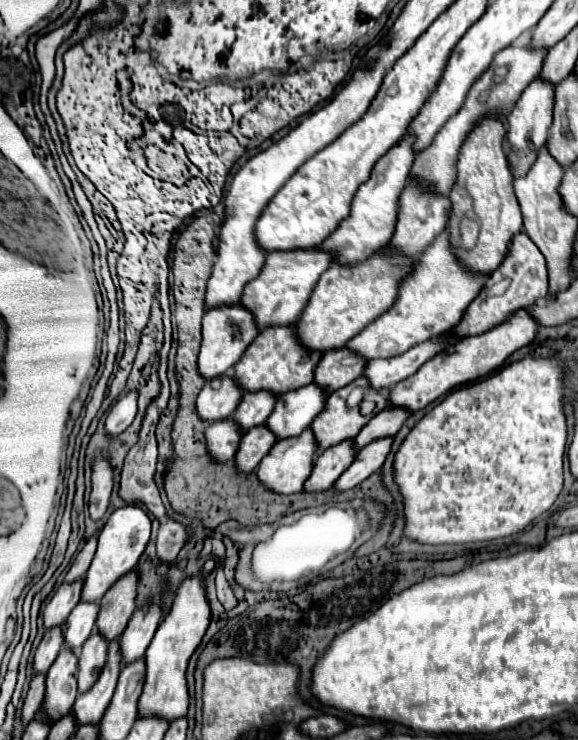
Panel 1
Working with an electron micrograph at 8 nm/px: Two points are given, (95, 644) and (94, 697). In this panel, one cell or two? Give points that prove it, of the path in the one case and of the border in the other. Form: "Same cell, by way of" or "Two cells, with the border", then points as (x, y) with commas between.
Two cells, with the border (79, 692), (86, 692), (94, 685), (102, 667), (106, 664), (107, 641)

